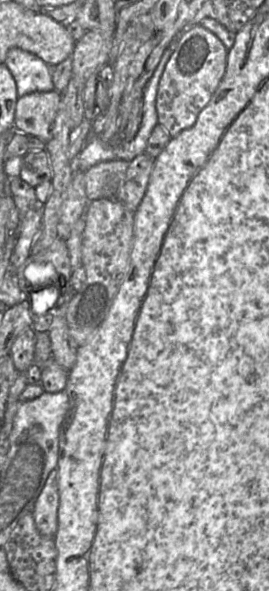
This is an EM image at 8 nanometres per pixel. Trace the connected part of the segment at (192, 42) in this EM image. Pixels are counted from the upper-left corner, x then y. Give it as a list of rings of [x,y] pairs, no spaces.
[[[202,25],[188,26],[182,32],[165,66],[156,97],[158,124],[171,138],[195,124],[225,74],[227,56],[228,50],[221,40]]]

